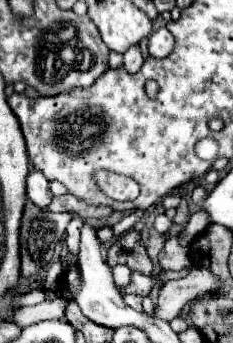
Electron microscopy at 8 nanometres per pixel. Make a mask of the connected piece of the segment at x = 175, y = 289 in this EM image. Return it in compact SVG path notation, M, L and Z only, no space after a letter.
M192 266L185 278L169 280L163 284L159 298L157 298L155 314L170 322L179 316L185 304L189 304L193 298L197 298L209 290L215 290L215 288L217 288L217 280L213 278L213 274L209 270Z

